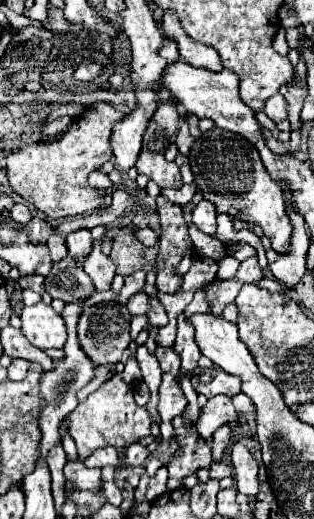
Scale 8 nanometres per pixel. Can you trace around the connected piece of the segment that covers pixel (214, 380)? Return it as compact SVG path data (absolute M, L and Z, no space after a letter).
M200 357L190 383L196 389L196 393L204 395L206 399L220 395L220 393L228 395L228 397L234 397L240 393L240 379L236 375L222 371L206 357Z

